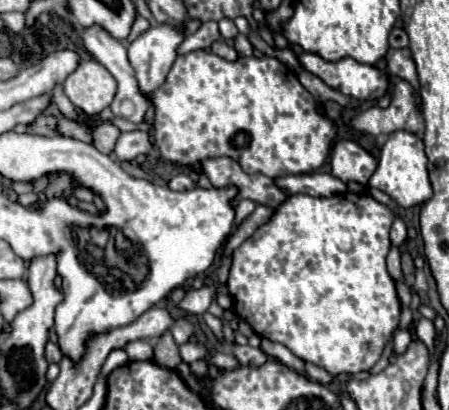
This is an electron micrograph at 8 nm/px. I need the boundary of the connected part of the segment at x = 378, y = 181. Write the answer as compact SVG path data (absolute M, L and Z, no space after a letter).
M397 130L389 134L385 146L381 148L379 166L369 180L369 186L383 190L403 208L411 208L411 206L427 202L433 190L431 190L429 176L427 176L427 156L423 150L423 140L417 134L407 132L407 130Z

